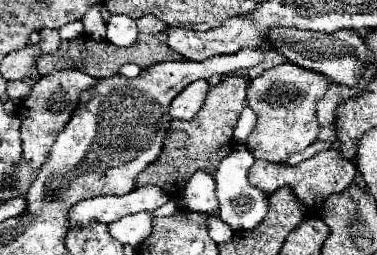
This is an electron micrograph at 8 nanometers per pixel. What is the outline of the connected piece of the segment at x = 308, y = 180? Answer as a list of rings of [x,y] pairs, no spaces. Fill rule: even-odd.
[[[329,148],[297,166],[277,164],[277,162],[269,162],[269,160],[255,160],[255,164],[249,168],[249,182],[251,182],[251,186],[257,186],[263,194],[273,194],[279,188],[291,188],[295,198],[299,202],[303,202],[307,216],[313,216],[313,214],[321,212],[321,208],[329,196],[339,194],[357,182],[357,168],[351,160],[343,158],[339,148]]]

